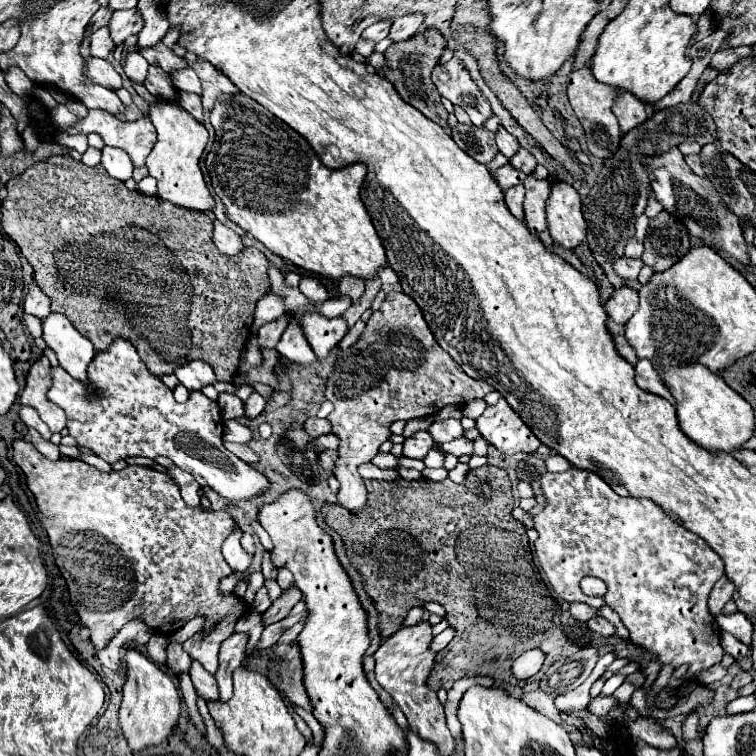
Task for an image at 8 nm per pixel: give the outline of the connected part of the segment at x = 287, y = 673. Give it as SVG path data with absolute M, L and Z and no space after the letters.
M302 622L282 634L282 638L268 650L256 650L254 656L246 658L246 666L262 672L290 702L312 712L310 700L302 684L302 658L296 644L296 636L304 628Z

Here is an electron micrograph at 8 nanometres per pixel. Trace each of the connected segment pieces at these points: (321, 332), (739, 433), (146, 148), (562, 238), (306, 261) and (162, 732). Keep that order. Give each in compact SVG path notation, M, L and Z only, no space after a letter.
M306 314L298 318L304 334L318 358L326 358L328 352L346 336L348 326L342 318L324 318L320 314Z
M694 364L686 368L664 368L658 370L658 374L676 400L674 404L676 416L680 430L684 434L688 434L696 444L708 450L724 450L724 452L742 450L742 444L754 432L754 410L718 374L710 372L702 364Z
M88 110L88 114L82 120L78 120L74 126L70 126L64 132L66 134L82 133L86 135L90 134L90 132L96 132L96 134L102 136L106 146L126 150L130 154L134 166L144 166L146 164L146 158L148 158L148 154L150 154L150 150L152 150L152 146L156 142L156 130L154 130L154 126L152 126L152 122L148 118L140 118L136 122L122 122L122 120L118 120L116 116L112 116L112 114L104 112L104 110Z
M558 182L552 186L550 198L546 200L546 216L548 230L560 246L572 250L586 240L582 202L570 184Z
M222 94L210 112L210 122L216 130L216 142L206 158L210 180L214 192L226 206L228 218L244 232L252 234L276 256L334 282L340 282L344 276L374 280L378 270L388 266L384 246L360 200L360 188L366 176L364 164L330 172L298 132L244 94Z
M128 650L126 654L126 684L122 690L122 704L120 704L120 728L132 752L140 752L150 746L158 746L174 732L178 726L180 716L180 694L170 680L150 658L142 656L136 650Z

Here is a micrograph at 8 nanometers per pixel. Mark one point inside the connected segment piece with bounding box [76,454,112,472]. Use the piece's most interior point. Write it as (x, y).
(90, 459)

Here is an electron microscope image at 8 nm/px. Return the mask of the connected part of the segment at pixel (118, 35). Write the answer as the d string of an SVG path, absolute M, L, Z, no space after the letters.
M136 8L132 10L116 10L108 24L110 36L116 44L122 44L130 34L138 34L144 26L144 20Z

